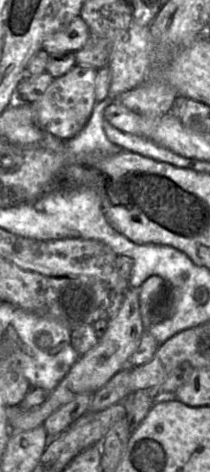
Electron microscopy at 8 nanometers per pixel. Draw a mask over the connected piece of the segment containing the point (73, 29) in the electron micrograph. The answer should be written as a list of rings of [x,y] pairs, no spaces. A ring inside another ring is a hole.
[[[79,16],[73,19],[67,28],[48,37],[42,49],[48,54],[75,53],[84,47],[88,38],[88,27]]]

